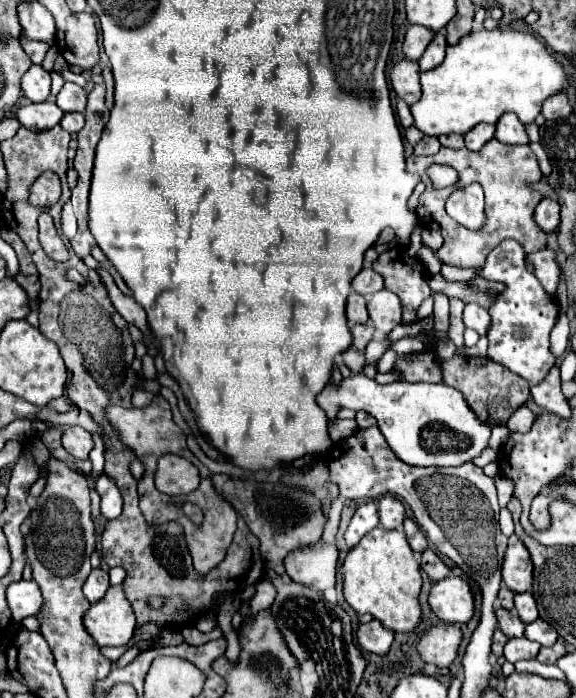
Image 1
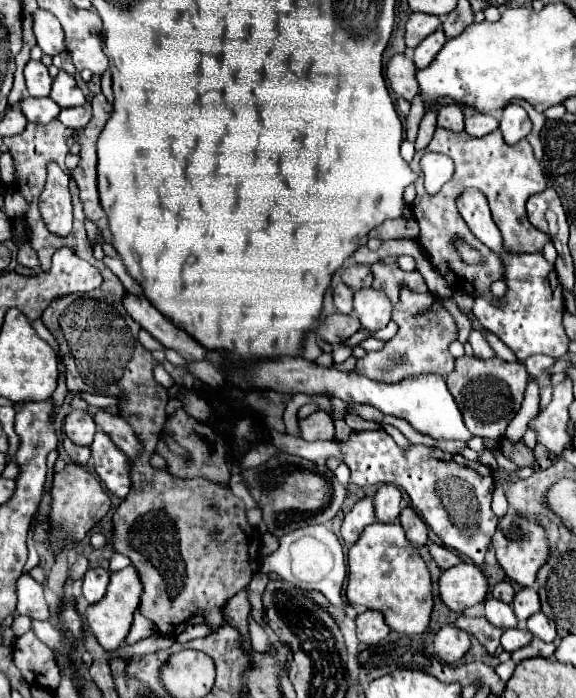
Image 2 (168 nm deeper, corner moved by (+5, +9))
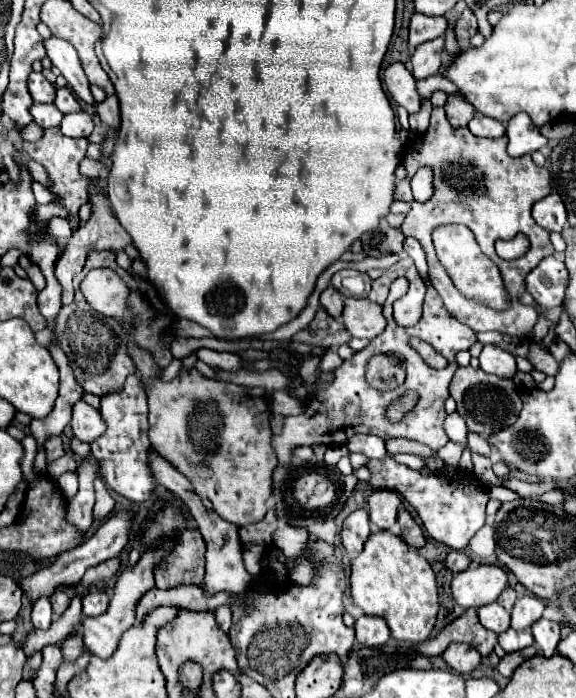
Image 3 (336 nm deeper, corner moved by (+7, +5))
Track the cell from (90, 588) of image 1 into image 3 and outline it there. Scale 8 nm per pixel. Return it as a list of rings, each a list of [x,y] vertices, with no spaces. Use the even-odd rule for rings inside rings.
[[[90,589],[82,595],[82,607],[84,607],[84,615],[86,617],[96,617],[102,615],[108,607],[108,595],[104,589]]]

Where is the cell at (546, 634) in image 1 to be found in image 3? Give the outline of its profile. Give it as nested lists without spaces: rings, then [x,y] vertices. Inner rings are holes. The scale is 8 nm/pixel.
[[[542,617],[532,625],[532,635],[536,639],[536,645],[542,649],[542,653],[550,657],[556,653],[556,645],[560,641],[560,623]]]

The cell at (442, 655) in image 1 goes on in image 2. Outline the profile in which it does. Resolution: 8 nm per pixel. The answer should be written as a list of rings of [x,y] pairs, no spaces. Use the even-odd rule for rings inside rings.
[[[444,625],[438,633],[436,633],[436,639],[434,639],[434,651],[436,655],[452,665],[456,661],[460,661],[470,649],[470,635],[454,625]]]

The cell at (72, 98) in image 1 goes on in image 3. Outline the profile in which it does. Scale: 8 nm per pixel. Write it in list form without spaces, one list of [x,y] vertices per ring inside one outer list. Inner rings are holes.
[[[60,87],[56,89],[56,99],[54,99],[54,105],[66,115],[66,113],[76,113],[80,111],[80,101],[74,97],[74,93],[68,89],[68,87]]]

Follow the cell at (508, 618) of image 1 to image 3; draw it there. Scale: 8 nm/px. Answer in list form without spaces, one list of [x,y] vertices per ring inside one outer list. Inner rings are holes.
[[[498,603],[480,607],[478,617],[480,617],[480,623],[494,633],[502,633],[510,627],[510,613],[504,607],[500,607]]]

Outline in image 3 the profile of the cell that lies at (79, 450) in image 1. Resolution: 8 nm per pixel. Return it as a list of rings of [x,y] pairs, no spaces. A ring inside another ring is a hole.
[[[78,401],[74,405],[70,427],[72,427],[72,435],[84,443],[92,443],[96,437],[100,437],[100,433],[106,431],[100,411],[84,401]]]

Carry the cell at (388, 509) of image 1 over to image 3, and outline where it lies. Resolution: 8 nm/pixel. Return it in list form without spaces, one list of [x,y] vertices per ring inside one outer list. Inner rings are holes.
[[[388,489],[374,491],[368,499],[370,521],[376,523],[380,529],[390,529],[396,523],[398,507],[400,507],[400,497],[396,491]]]

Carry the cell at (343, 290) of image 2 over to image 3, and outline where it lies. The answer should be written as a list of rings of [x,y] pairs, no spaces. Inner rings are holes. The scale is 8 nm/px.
[[[328,285],[326,291],[320,295],[320,303],[322,307],[332,315],[332,317],[340,317],[342,309],[344,309],[344,297],[340,295],[340,291],[336,291],[336,287]]]

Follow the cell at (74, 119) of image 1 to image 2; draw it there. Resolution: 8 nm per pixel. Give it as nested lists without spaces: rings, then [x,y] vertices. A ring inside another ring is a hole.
[[[70,107],[70,109],[62,109],[58,119],[70,129],[82,129],[86,127],[86,123],[90,123],[92,113],[88,107]]]

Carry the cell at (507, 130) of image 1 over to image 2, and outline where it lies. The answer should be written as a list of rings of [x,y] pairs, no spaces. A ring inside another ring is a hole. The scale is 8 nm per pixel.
[[[508,105],[504,111],[502,111],[502,117],[500,117],[500,131],[504,135],[504,141],[508,145],[514,145],[518,143],[520,139],[528,137],[528,133],[532,131],[532,121],[528,117],[528,113],[520,107],[520,105]]]

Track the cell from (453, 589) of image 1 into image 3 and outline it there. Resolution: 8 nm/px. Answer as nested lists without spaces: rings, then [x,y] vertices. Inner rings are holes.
[[[480,565],[454,573],[450,591],[452,591],[452,599],[462,609],[470,609],[470,607],[478,609],[482,605],[494,603],[506,585],[508,585],[508,577],[500,567]]]

